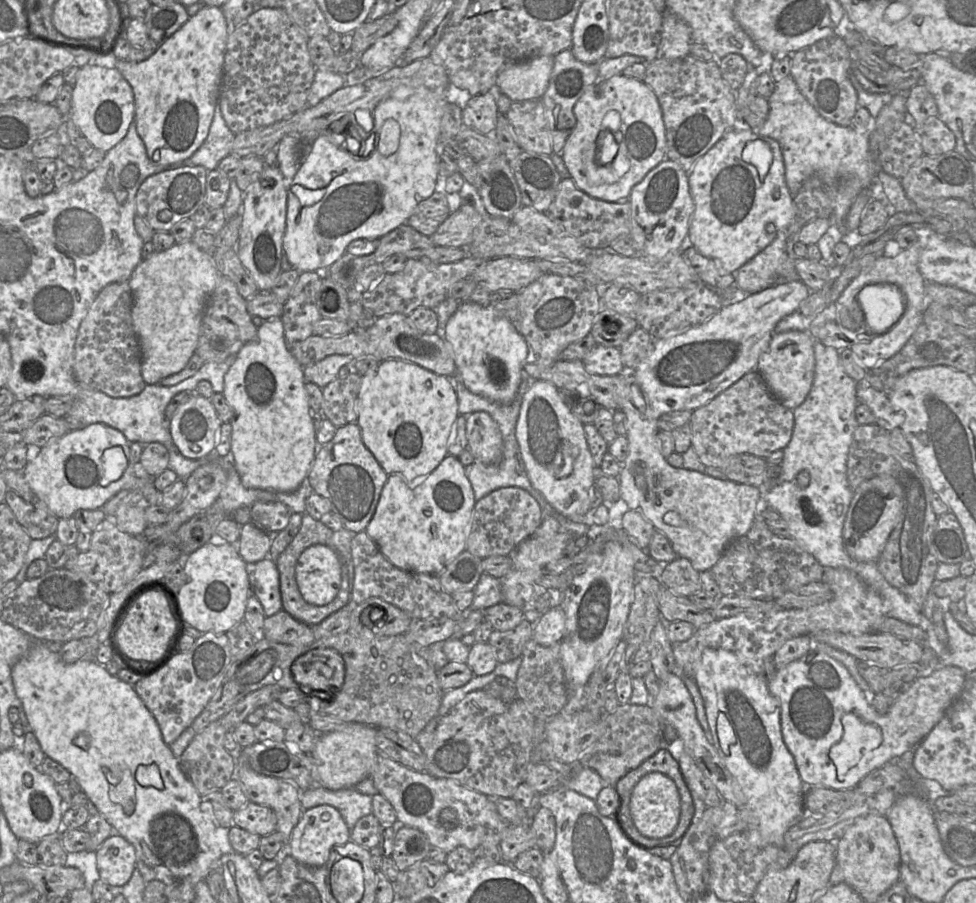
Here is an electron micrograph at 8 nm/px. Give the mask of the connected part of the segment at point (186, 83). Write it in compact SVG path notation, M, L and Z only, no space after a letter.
M205 5L195 15L190 16L190 18L173 35L161 43L152 56L141 62L130 62L124 59L117 59L115 55L112 54L112 48L107 49L103 54L99 54L99 58L96 58L96 56L91 56L88 64L94 64L106 68L116 68L131 85L135 102L136 131L145 145L149 159L154 163L170 168L176 168L178 166L175 166L175 164L181 163L191 157L192 154L203 144L204 140L206 139L213 119L214 109L218 103L221 90L227 36L228 26L221 7Z

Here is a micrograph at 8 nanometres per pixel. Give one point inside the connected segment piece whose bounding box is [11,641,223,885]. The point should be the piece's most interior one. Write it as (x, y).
(87, 720)

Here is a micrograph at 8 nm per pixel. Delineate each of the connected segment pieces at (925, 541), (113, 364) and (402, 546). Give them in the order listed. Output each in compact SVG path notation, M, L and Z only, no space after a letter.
M877 424L858 425L847 458L849 487L855 492L863 482L877 476L893 478L901 489L902 497L897 525L876 561L877 567L888 583L922 609L939 564L932 553L932 533L938 519L931 505L933 490L914 459L901 455L891 446L889 432Z
M128 281L106 285L81 321L74 346L75 380L113 398L137 395L146 386L141 373L141 348L132 324L132 305Z
M447 455L438 467L415 489L410 489L401 474L388 475L375 513L365 531L382 554L395 567L412 572L439 576L461 553L466 551L468 528L476 500L465 467L457 457Z

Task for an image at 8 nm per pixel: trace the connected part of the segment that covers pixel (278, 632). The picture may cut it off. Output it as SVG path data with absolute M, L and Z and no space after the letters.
M283 609L273 616L266 616L263 626L263 636L272 642L292 646L309 646L315 641L312 627L295 620Z

